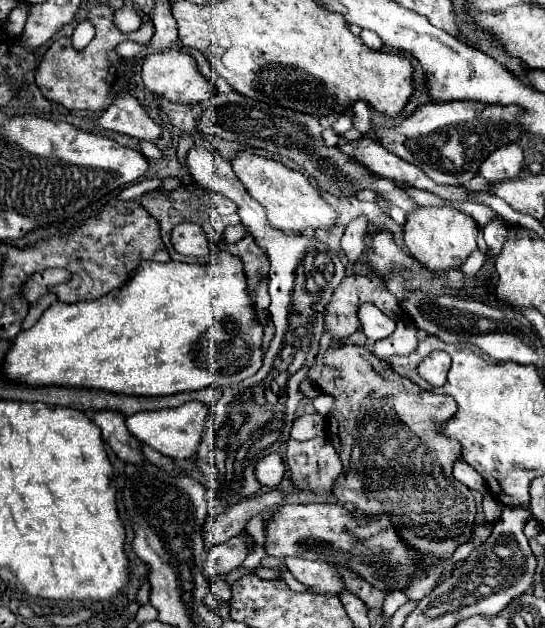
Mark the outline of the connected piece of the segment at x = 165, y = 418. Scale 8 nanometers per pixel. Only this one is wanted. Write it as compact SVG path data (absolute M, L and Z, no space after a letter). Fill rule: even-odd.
M187 402L179 408L167 408L167 410L155 410L155 412L137 412L137 414L127 418L127 428L137 440L155 448L163 456L177 458L177 460L191 460L197 456L207 416L209 416L209 410L205 404Z

